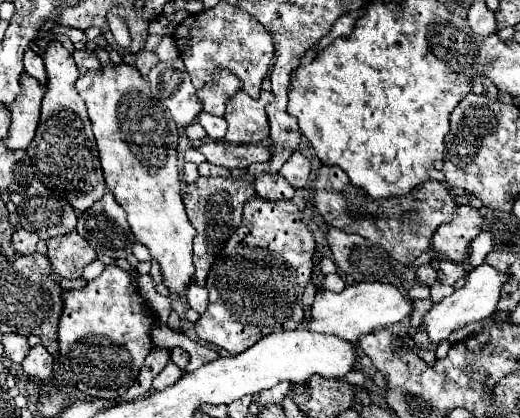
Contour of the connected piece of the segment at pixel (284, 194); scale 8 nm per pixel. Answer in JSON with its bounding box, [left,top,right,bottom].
[255,174,295,202]

